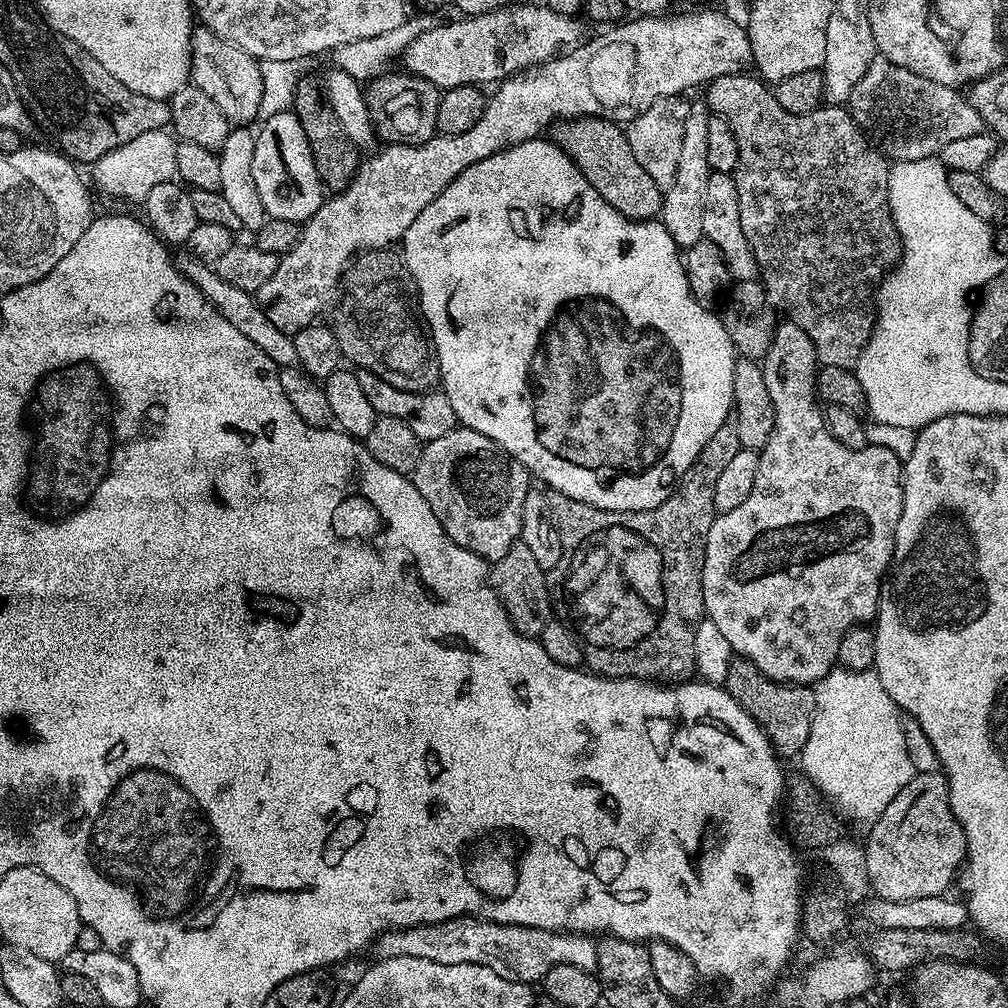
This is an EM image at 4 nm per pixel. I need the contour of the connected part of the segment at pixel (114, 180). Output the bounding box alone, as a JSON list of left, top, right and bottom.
[90,128,177,202]

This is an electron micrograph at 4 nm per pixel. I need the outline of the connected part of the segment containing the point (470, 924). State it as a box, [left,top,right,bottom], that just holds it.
[375,916,596,986]

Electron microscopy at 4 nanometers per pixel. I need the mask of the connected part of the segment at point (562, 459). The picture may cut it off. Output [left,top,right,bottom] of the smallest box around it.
[402,138,736,512]

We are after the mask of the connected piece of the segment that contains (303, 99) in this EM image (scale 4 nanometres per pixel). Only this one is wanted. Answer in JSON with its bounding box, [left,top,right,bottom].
[291,74,362,193]

